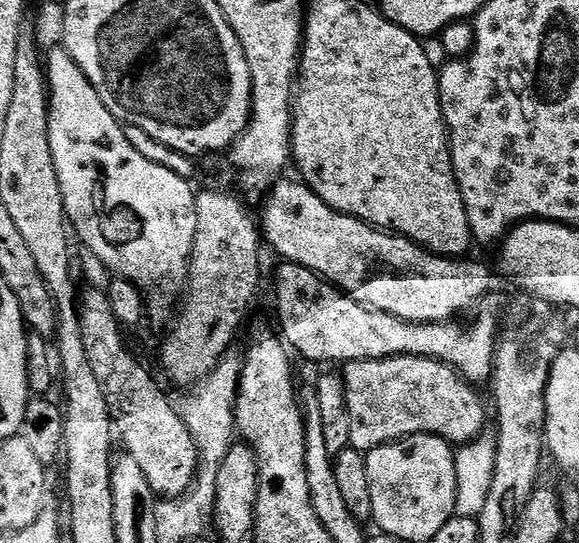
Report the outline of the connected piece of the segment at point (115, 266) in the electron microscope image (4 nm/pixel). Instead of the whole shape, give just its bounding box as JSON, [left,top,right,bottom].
[46,50,196,310]

